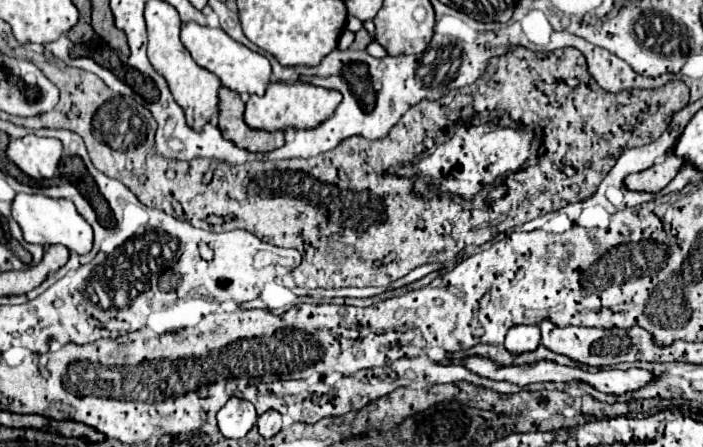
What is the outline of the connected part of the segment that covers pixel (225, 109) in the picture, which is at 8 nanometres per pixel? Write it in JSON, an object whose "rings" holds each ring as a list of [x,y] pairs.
{"rings":[[[225,86],[219,88],[219,128],[223,136],[249,152],[269,152],[285,144],[285,132],[261,132],[249,128],[243,120],[245,102]]]}

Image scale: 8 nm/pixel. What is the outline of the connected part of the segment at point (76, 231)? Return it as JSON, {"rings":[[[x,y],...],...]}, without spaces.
{"rings":[[[17,194],[13,200],[13,218],[23,230],[23,236],[31,244],[51,246],[51,244],[63,244],[71,252],[87,254],[93,246],[93,228],[87,224],[87,220],[77,212],[75,204],[67,198],[49,198],[43,194]]]}

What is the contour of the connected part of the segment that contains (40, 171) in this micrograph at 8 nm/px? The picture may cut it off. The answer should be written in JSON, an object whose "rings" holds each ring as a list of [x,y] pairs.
{"rings":[[[35,134],[15,138],[7,146],[7,156],[31,178],[51,178],[59,166],[63,146],[57,138],[39,138]]]}

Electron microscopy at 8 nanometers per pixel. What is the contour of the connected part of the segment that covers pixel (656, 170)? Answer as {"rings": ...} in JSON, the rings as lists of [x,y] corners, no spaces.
{"rings":[[[671,148],[661,164],[655,164],[653,168],[647,168],[645,172],[629,174],[625,178],[625,186],[629,190],[655,194],[655,192],[663,190],[675,178],[675,174],[681,170],[683,164],[685,164],[685,160],[681,160],[679,156],[673,156],[673,148]]]}

